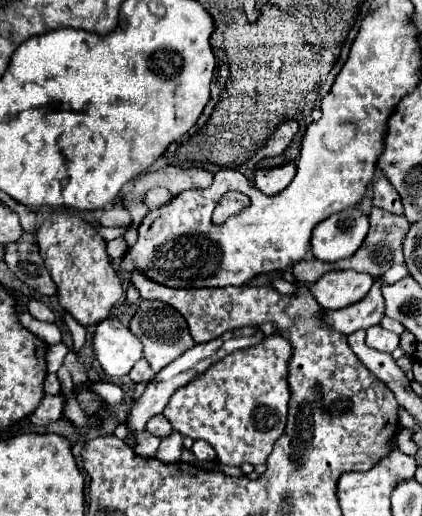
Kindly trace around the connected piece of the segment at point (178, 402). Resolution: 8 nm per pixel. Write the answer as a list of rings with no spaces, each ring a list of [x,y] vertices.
[[[272,334],[248,350],[238,350],[216,362],[202,376],[178,388],[162,414],[182,436],[210,442],[222,464],[264,464],[286,426],[290,354],[292,344],[286,338]]]

